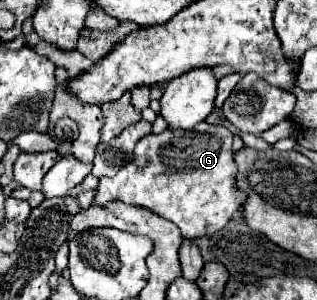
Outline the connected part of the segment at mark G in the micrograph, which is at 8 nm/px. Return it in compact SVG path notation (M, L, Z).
M201 122L191 132L165 130L161 134L149 134L137 142L135 158L127 166L113 178L101 178L95 202L103 206L109 200L121 200L143 206L171 220L183 238L209 236L219 232L247 198L237 188L239 170L233 156L233 134L225 126Z

